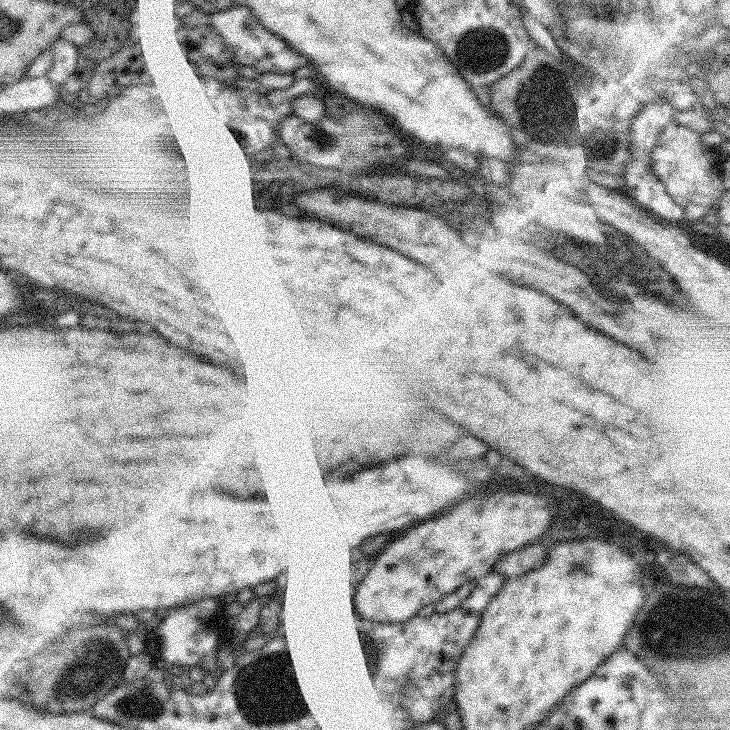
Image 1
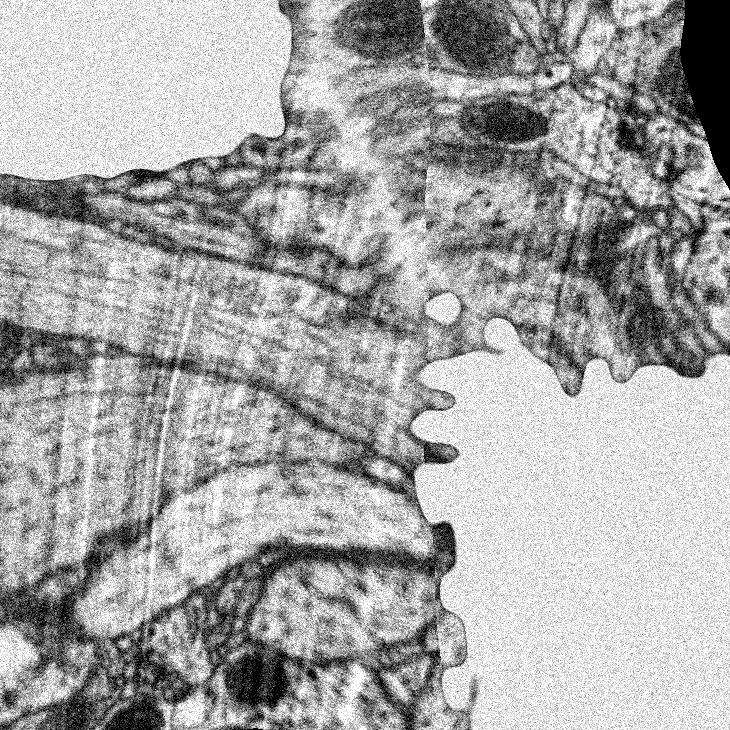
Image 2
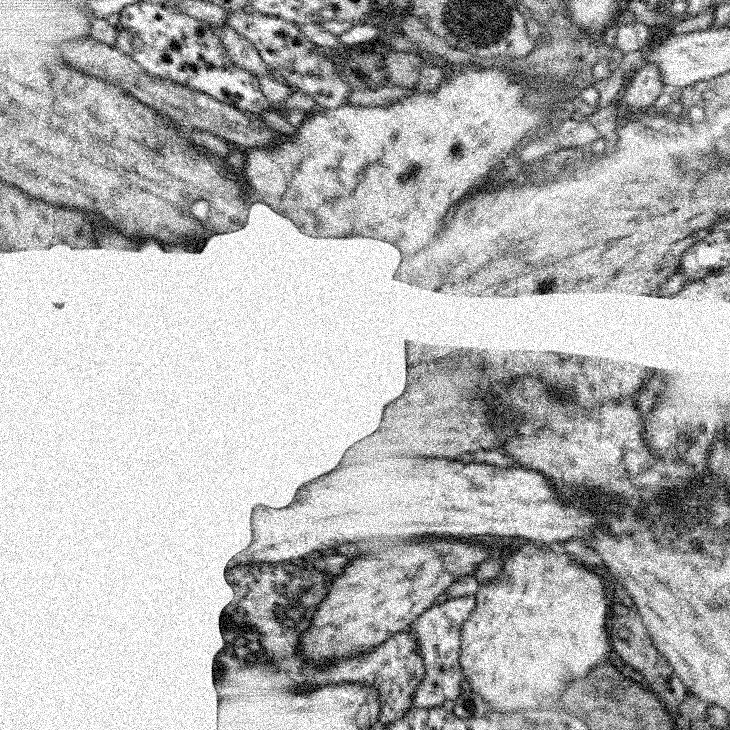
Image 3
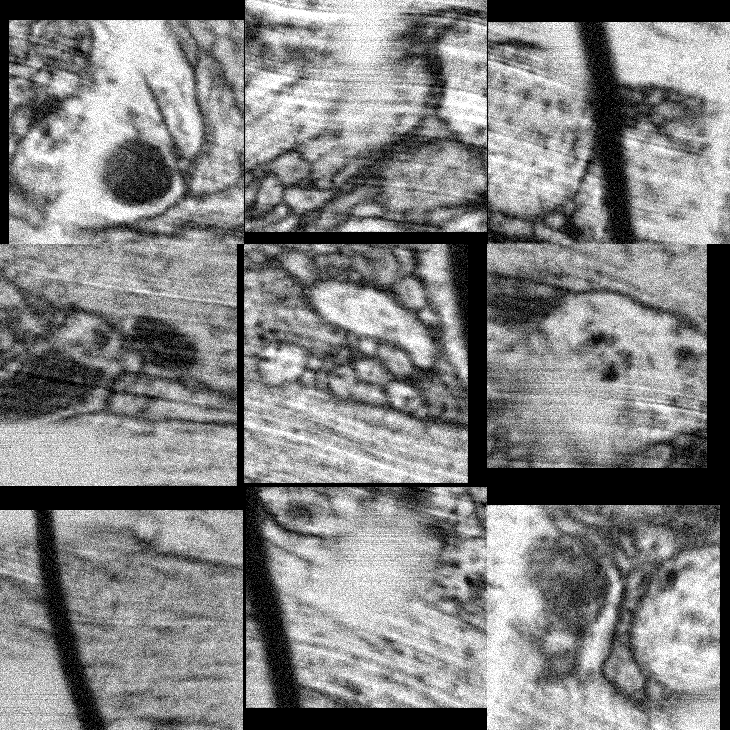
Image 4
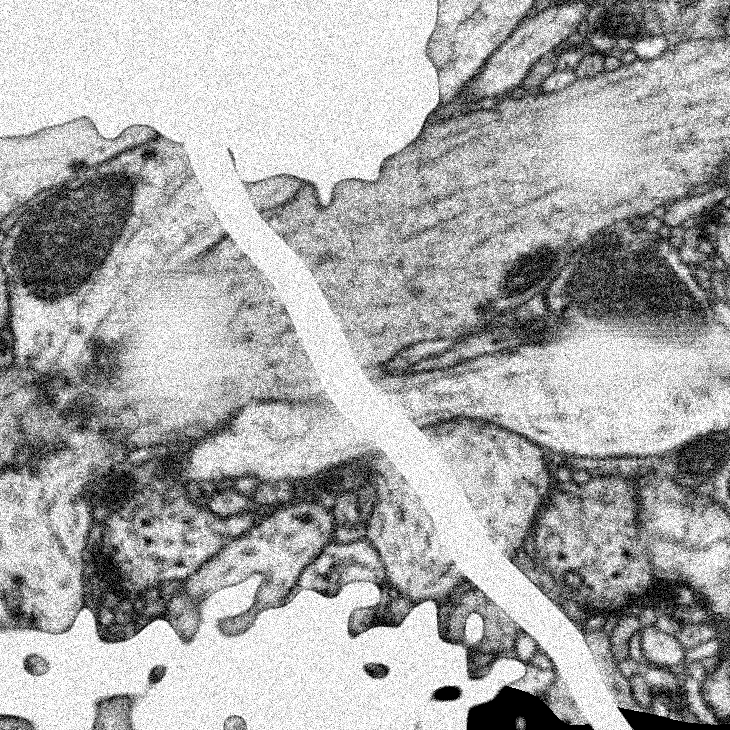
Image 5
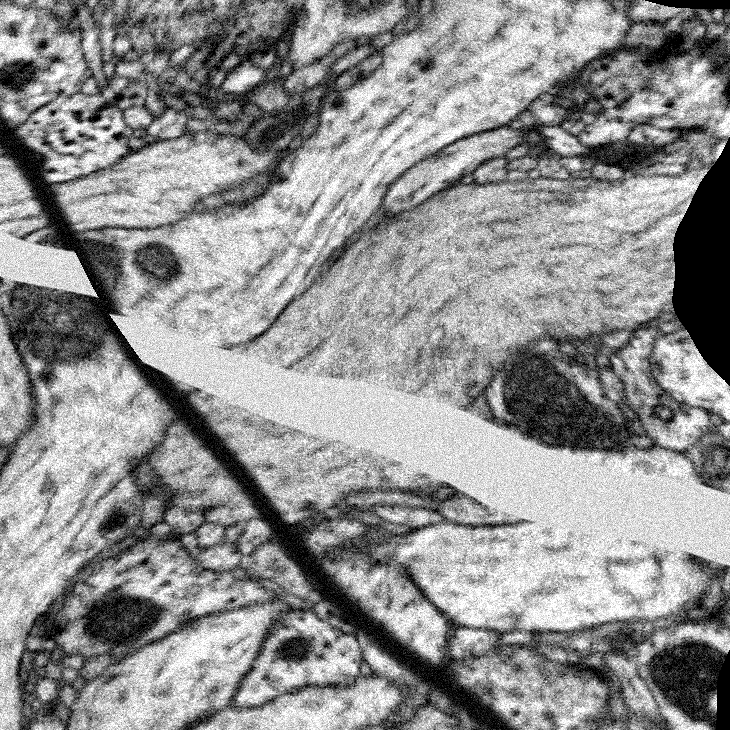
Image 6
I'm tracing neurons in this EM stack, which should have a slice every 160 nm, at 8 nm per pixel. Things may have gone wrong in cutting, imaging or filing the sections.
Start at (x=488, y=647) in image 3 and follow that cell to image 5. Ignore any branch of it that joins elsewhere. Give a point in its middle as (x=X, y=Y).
(x=474, y=488)

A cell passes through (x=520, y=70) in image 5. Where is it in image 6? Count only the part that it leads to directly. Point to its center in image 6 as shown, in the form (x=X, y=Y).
(x=462, y=158)

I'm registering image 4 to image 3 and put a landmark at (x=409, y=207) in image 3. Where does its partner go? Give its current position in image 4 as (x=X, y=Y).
(x=346, y=667)

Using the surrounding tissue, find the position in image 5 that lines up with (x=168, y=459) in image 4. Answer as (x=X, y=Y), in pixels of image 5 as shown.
(x=557, y=399)

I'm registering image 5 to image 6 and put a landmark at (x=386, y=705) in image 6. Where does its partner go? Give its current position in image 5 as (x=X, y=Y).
(x=415, y=597)

